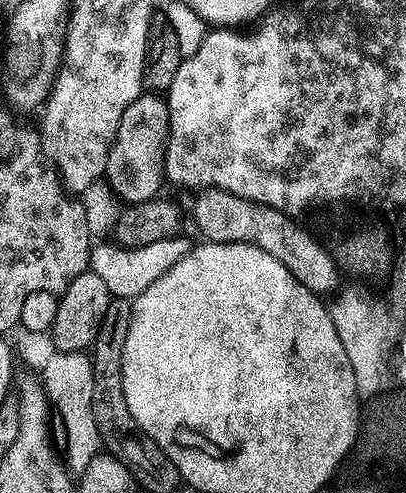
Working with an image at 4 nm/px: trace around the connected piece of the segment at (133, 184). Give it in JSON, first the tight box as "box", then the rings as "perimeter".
{"box":[105,92,170,204],"perimeter":[[[144,92],[124,112],[120,120],[120,128],[110,146],[110,155],[106,161],[105,181],[118,193],[118,197],[126,204],[147,202],[149,198],[159,197],[158,190],[166,178],[166,146],[170,140],[170,105],[165,97],[158,92]]]}

